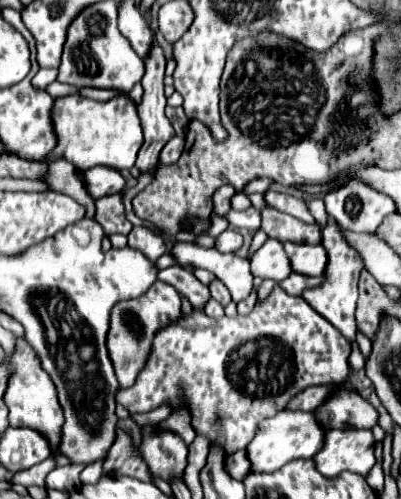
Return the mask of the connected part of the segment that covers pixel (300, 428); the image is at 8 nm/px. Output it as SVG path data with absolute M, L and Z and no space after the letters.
M279 412L269 420L257 424L257 432L247 446L247 458L251 460L251 472L275 472L291 460L313 458L323 446L325 430L315 422L311 412Z

